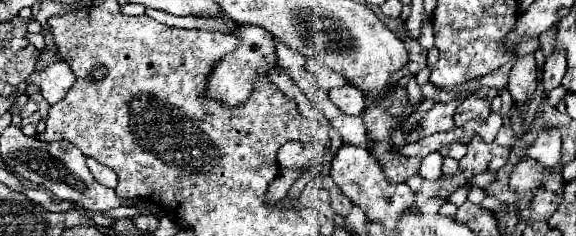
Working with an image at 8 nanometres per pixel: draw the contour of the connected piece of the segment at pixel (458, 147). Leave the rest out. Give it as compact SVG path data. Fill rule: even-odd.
M450 143L450 145L444 145L438 153L442 157L452 157L452 159L462 159L467 152L467 145L464 143Z

